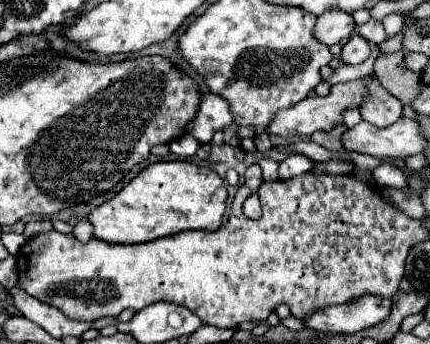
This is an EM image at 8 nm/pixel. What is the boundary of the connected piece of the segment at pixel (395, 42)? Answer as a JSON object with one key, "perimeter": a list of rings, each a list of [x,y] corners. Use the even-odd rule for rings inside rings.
{"perimeter":[[[401,33],[387,39],[385,43],[379,43],[379,53],[395,53],[399,49],[401,49]]]}

